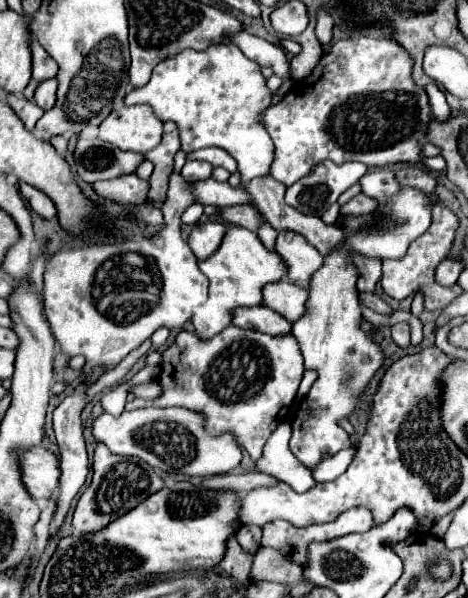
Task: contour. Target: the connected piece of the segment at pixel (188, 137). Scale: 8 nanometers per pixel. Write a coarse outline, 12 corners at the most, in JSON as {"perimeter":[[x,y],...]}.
{"perimeter":[[235,44],[183,50],[125,96],[217,146],[239,188],[271,174],[261,66]]}

